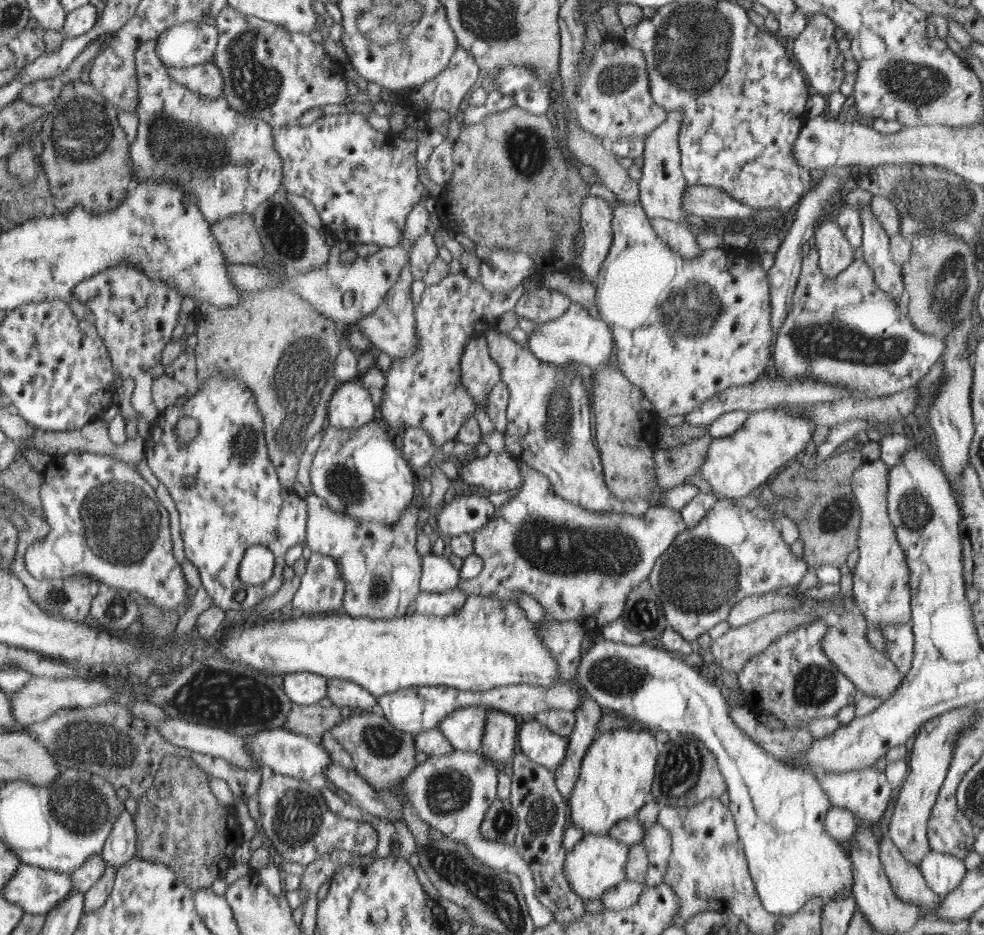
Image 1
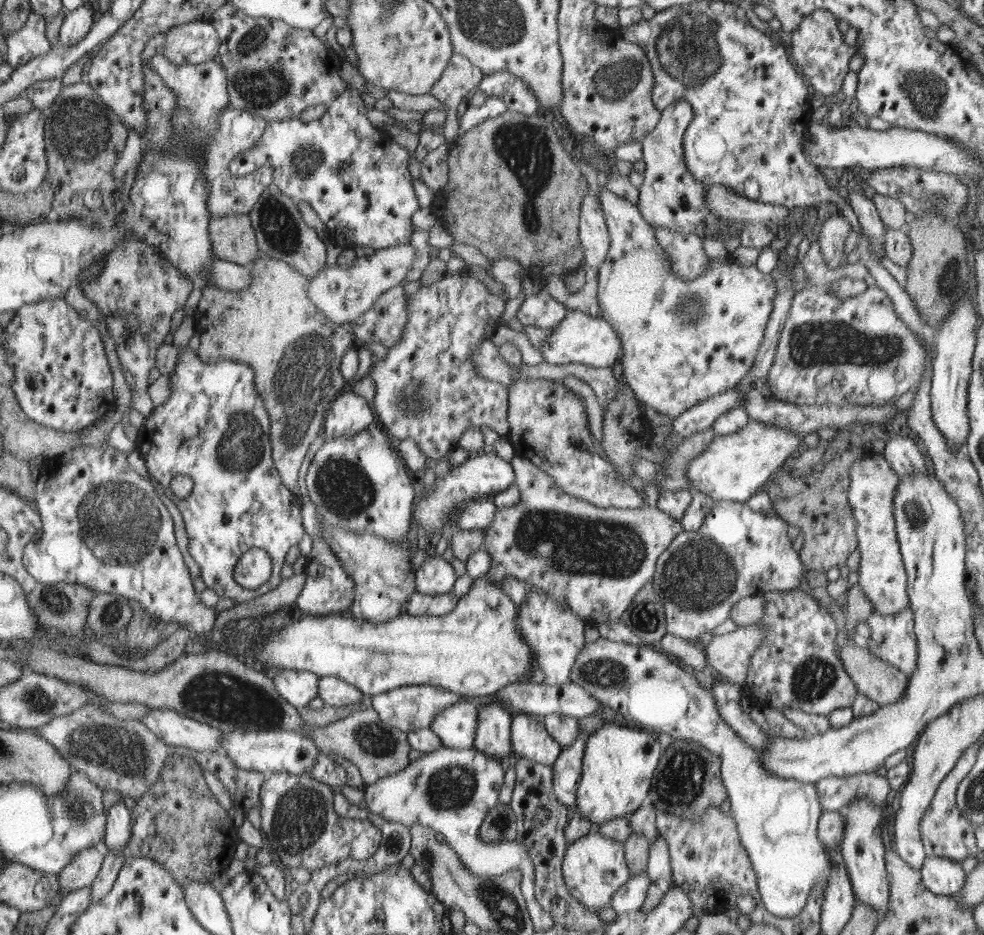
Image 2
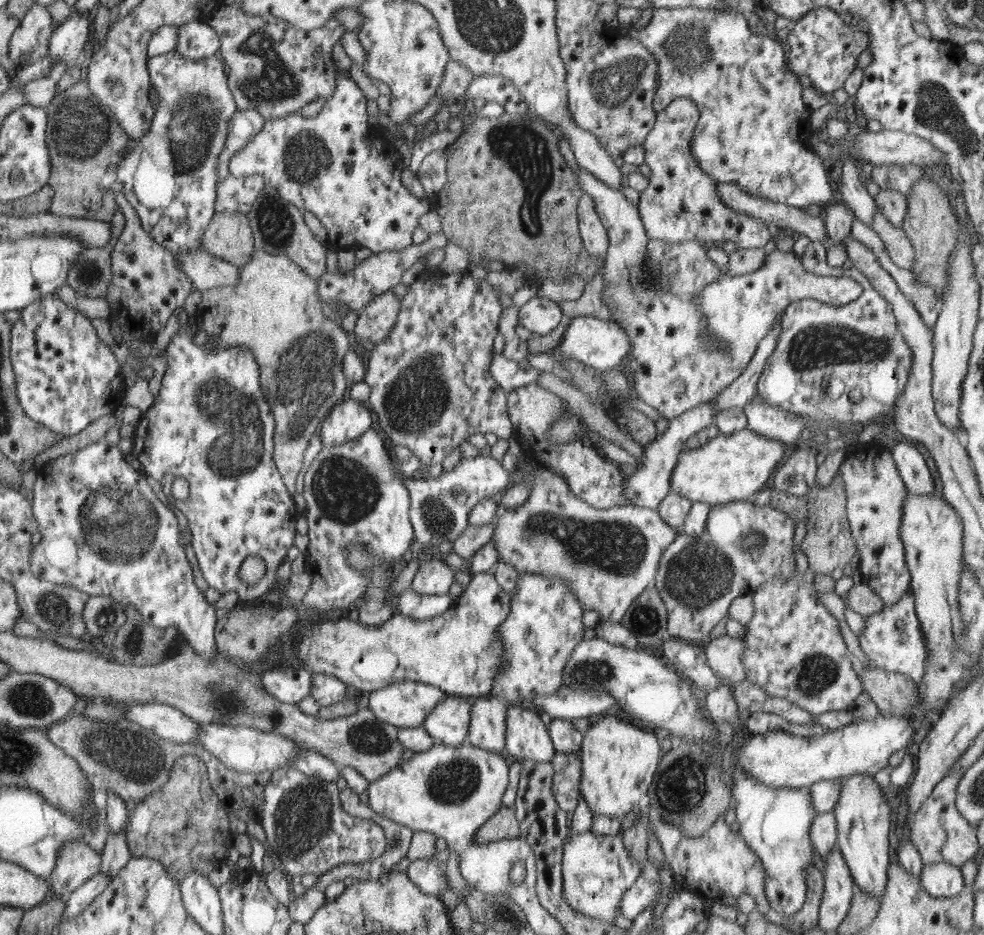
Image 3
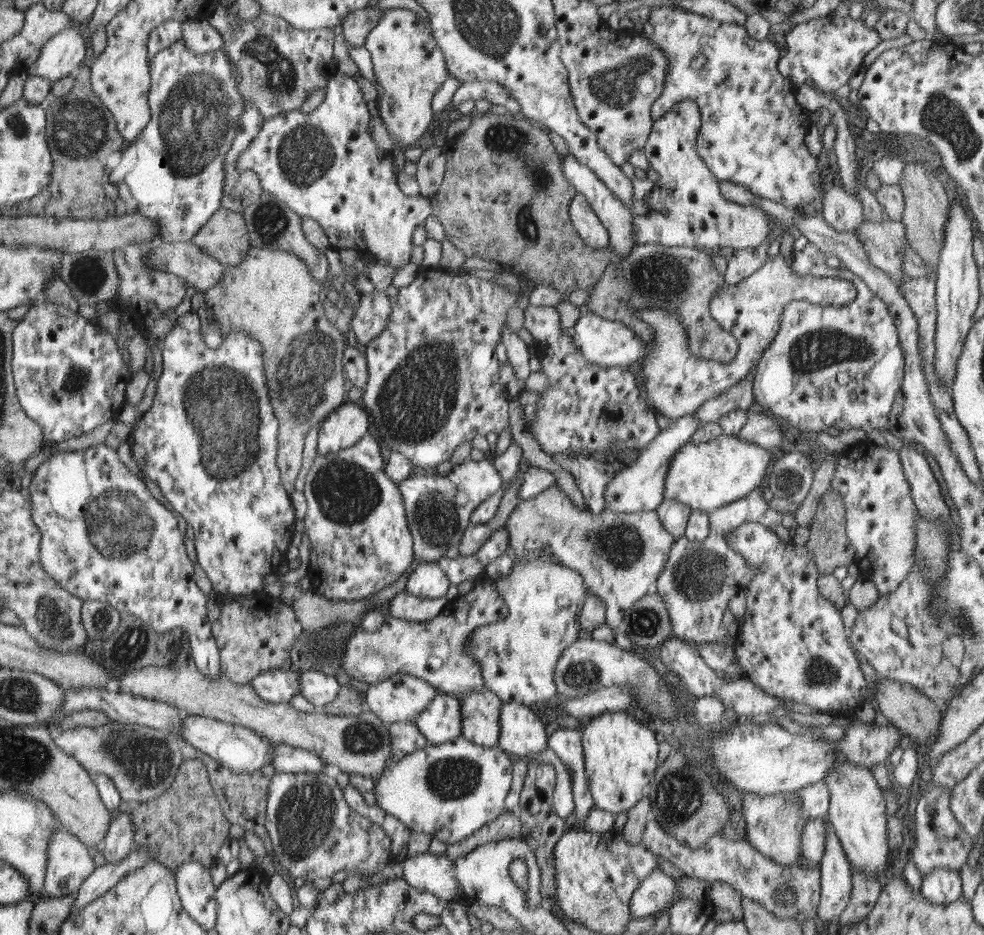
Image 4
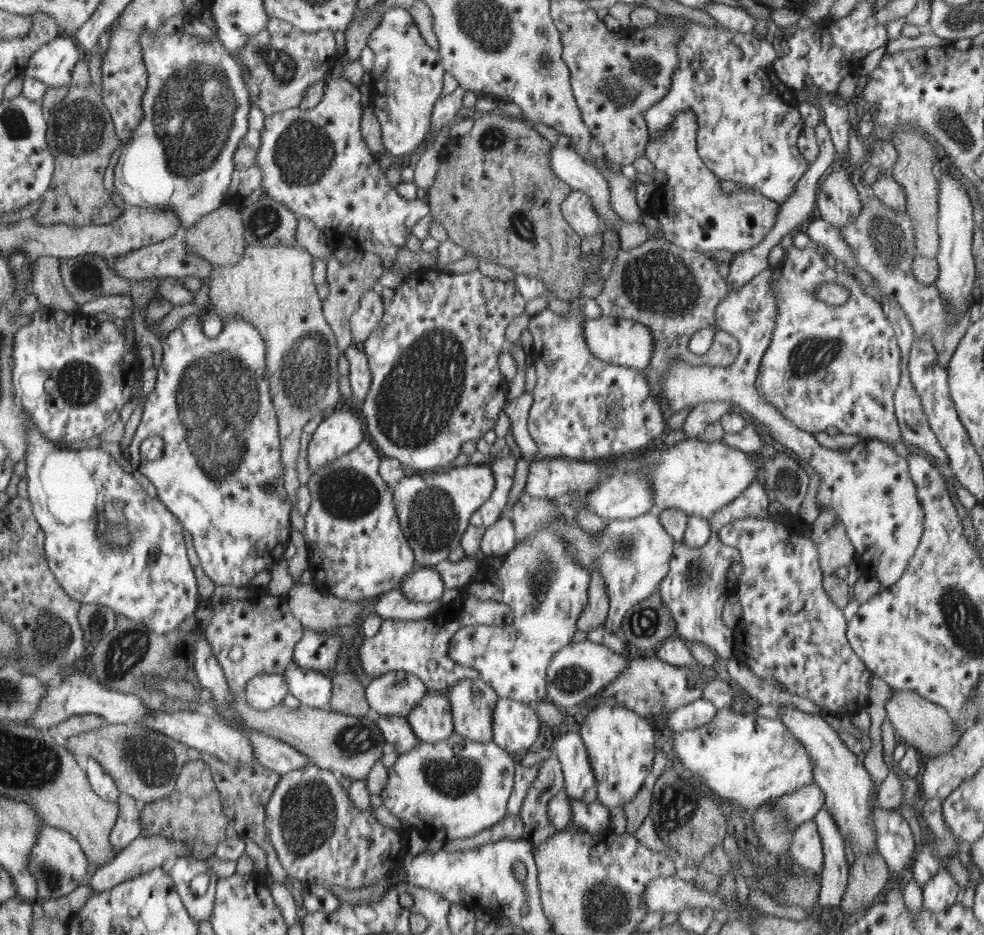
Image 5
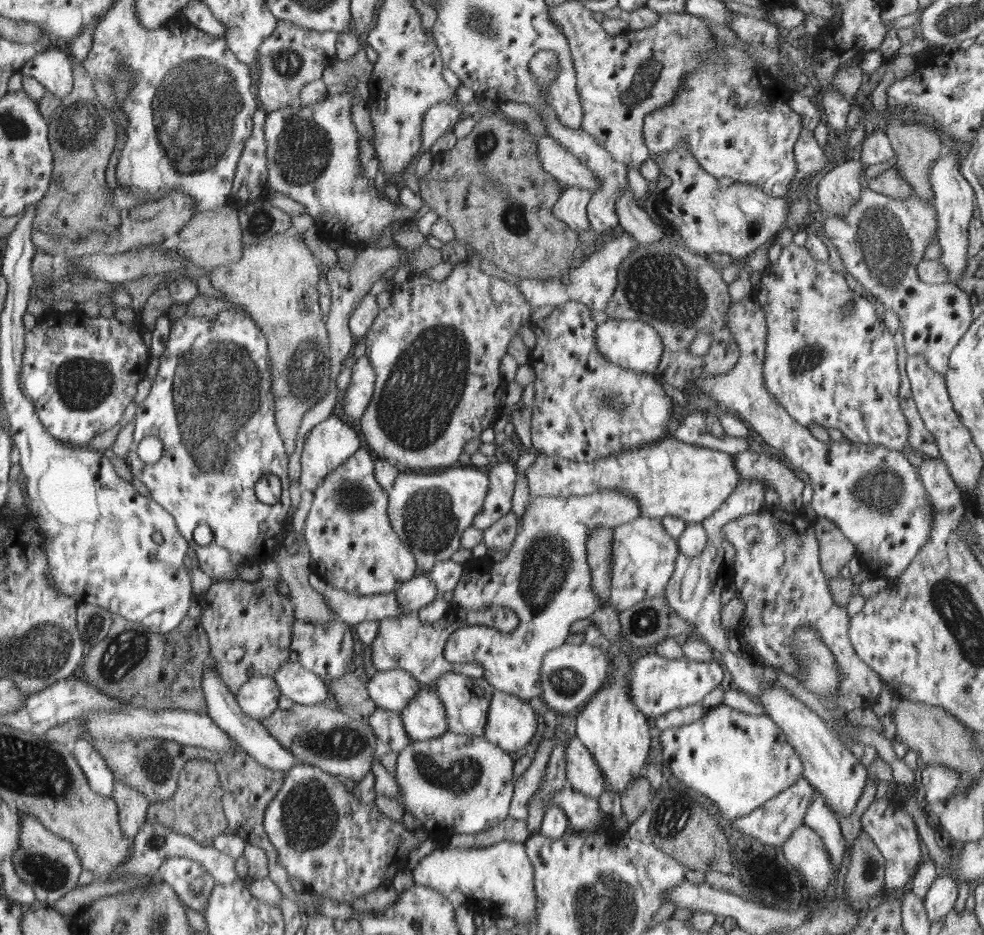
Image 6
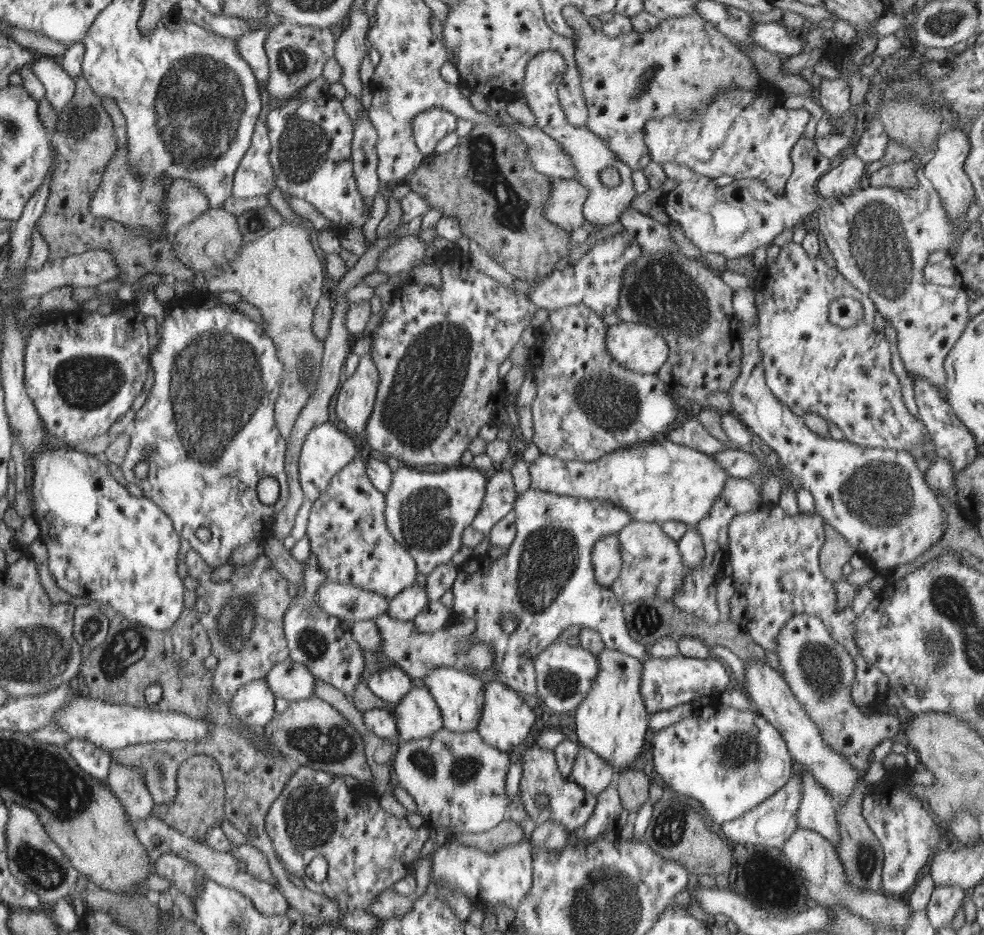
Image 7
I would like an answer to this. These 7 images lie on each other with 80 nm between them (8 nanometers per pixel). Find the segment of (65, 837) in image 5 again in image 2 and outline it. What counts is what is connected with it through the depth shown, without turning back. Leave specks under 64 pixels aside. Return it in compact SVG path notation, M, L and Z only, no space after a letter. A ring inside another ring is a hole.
M90 847L79 850L73 856L71 863L57 874L63 894L90 887L101 869L104 857L100 848Z

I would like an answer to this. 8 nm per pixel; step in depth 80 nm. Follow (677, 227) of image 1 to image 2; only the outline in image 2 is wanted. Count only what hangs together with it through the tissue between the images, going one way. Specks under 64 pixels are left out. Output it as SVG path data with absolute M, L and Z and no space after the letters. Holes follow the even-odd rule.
M656 226L658 246L662 246L670 270L675 270L683 280L696 280L709 269L709 257L702 248L703 239L696 234L672 232Z

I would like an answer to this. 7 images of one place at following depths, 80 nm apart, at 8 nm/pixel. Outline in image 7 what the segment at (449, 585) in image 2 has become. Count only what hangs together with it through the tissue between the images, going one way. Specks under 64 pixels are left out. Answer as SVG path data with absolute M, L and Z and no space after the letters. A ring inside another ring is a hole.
M424 581L405 589L402 594L390 599L389 616L400 621L413 621L429 604Z

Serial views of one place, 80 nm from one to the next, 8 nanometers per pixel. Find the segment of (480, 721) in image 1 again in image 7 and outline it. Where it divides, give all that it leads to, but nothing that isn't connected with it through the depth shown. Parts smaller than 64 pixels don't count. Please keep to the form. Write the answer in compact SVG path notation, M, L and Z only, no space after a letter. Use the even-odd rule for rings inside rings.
M420 684L407 697L400 699L392 713L401 742L423 739L443 728L439 706Z

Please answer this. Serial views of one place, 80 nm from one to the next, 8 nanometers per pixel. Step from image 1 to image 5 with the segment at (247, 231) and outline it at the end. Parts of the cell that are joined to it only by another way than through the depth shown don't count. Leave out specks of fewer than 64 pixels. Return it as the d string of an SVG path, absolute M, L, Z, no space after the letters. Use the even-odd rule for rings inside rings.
M223 205L221 209L203 216L193 228L186 229L183 242L196 254L202 254L201 257L208 259L214 266L236 264L244 256L245 249L249 246L245 242L244 219L236 209L228 205Z

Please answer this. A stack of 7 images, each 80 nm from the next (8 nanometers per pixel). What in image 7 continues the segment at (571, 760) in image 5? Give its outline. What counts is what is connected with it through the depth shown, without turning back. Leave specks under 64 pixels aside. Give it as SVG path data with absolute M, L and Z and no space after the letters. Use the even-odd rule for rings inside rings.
M579 745L579 753L569 776L586 792L598 796L607 786L614 785L613 766L589 748Z

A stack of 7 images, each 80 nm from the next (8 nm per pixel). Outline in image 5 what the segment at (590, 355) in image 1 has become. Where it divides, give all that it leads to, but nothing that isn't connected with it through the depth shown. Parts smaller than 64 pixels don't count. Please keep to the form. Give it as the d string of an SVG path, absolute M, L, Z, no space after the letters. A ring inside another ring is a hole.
M614 317L585 319L583 333L588 350L601 361L626 367L627 369L646 370L654 353L654 342L651 330L641 322Z

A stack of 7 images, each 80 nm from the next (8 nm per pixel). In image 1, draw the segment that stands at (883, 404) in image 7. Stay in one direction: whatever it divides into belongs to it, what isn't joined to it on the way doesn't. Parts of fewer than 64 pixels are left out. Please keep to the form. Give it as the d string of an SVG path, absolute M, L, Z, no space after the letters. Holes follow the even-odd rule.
M811 248L808 255L802 259L801 273L797 280L792 302L786 320L781 324L779 333L775 337L775 349L772 354L774 357L774 369L776 368L775 374L781 376L781 378L793 378L793 376L797 376L797 378L813 378L813 380L821 380L821 382L827 382L827 384L843 386L843 388L847 388L847 390L851 392L852 396L861 398L890 396L891 394L902 392L904 389L917 384L928 374L929 368L938 362L938 358L940 358L945 348L945 342L943 340L936 340L932 335L924 334L912 324L906 311L898 308L898 304L896 304L896 300L892 298L891 294L884 292L878 286L878 283L875 281L874 271L868 266L865 260L852 261L846 270L837 274L836 278L829 279L821 271L817 248Z

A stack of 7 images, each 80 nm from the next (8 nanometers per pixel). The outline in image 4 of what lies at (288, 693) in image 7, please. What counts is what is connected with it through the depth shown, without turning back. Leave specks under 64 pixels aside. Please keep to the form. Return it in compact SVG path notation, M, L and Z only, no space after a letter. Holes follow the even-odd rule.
M302 671L300 687L300 694L319 710L331 703L341 692L336 678L326 676L322 671Z

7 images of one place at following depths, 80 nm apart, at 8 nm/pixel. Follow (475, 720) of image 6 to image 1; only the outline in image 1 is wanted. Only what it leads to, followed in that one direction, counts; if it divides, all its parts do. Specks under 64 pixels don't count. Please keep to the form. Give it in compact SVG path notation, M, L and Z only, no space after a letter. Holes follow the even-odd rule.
M487 710L486 730L480 752L490 761L505 762L517 746L517 721L510 713Z

